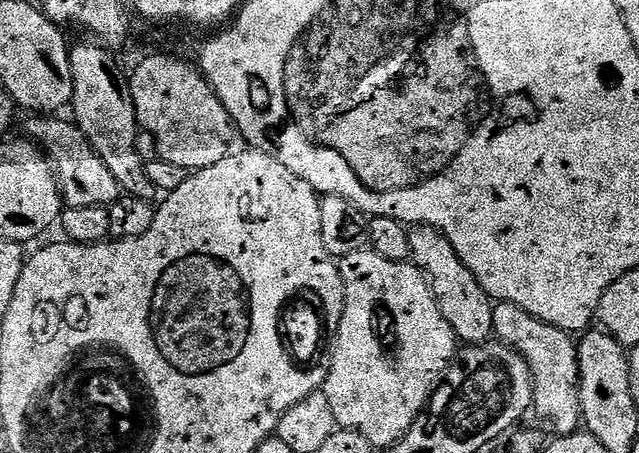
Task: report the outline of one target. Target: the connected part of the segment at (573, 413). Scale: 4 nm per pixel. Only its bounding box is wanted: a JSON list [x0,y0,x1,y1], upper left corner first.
[492,302,582,435]

